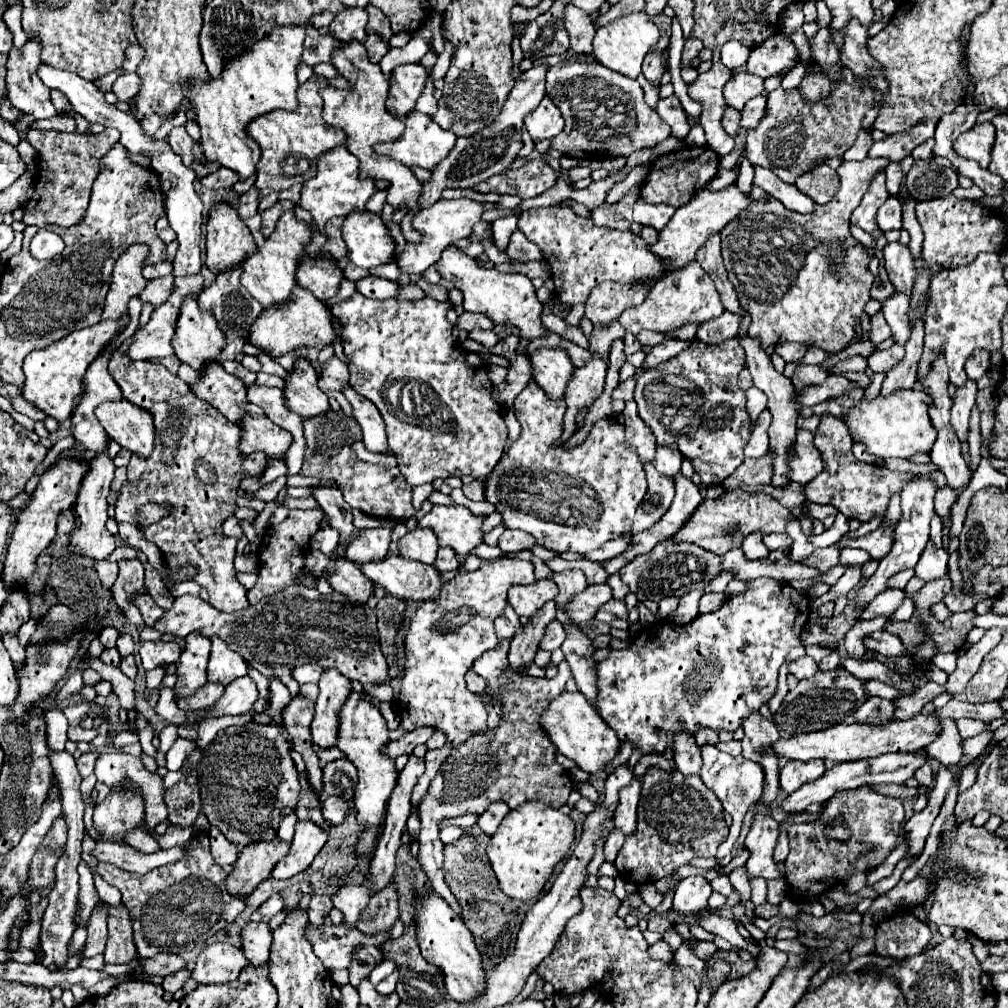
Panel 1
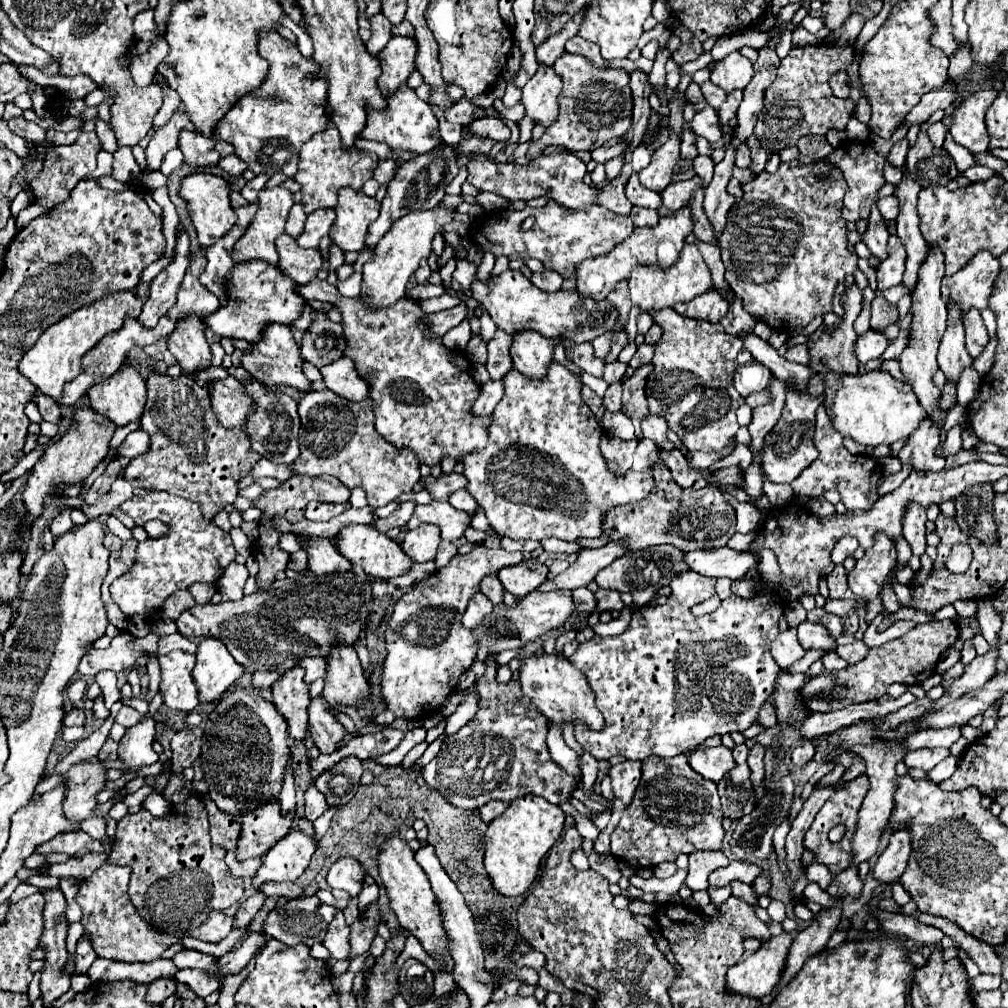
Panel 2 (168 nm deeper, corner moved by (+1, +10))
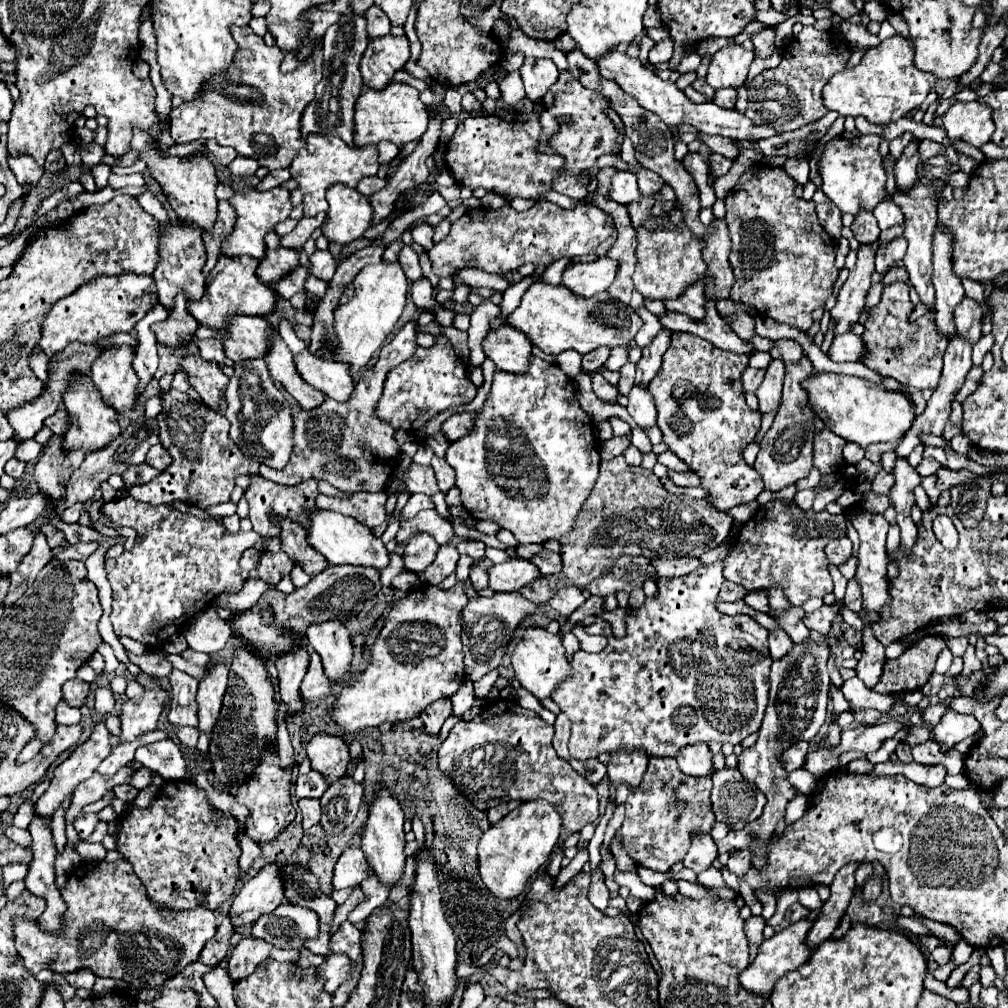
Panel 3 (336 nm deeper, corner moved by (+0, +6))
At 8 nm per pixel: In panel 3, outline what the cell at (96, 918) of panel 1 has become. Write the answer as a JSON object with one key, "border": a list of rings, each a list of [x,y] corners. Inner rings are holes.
{"border":[[[78,970],[78,972],[66,974],[66,982],[68,982],[72,988],[76,988],[76,990],[78,990],[78,988],[92,990],[94,980],[96,980],[96,976],[94,976],[92,972],[88,972],[88,970]]]}

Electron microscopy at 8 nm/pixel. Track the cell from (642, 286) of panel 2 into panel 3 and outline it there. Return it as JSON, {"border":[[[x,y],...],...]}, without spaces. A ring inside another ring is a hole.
{"border":[[[680,204],[674,206],[674,210],[668,212],[670,224],[676,224],[676,228],[668,228],[664,222],[658,222],[654,228],[636,228],[638,236],[638,248],[636,248],[636,272],[632,276],[634,288],[650,300],[664,300],[664,298],[678,298],[686,286],[698,282],[702,274],[706,272],[708,264],[704,262],[702,250],[704,250],[704,238],[698,238],[684,222],[684,214],[680,210]]]}

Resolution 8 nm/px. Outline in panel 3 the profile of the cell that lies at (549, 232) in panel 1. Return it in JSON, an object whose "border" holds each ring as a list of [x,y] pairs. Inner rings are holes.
{"border":[[[536,200],[536,204],[526,210],[526,212],[516,212],[510,204],[506,204],[500,210],[492,210],[492,208],[476,208],[476,210],[466,210],[466,214],[462,218],[458,218],[452,226],[448,236],[442,242],[436,242],[432,246],[432,250],[428,252],[430,262],[432,262],[432,272],[442,278],[442,276],[452,276],[454,272],[462,270],[462,268],[480,268],[484,272],[494,272],[494,274],[506,274],[512,270],[518,270],[524,264],[534,264],[534,266],[548,266],[560,258],[578,258],[578,256],[586,256],[586,254],[598,254],[604,256],[612,244],[616,242],[616,228],[612,218],[602,212],[596,206],[576,206],[576,208],[560,208],[552,202],[544,202],[544,200]]]}

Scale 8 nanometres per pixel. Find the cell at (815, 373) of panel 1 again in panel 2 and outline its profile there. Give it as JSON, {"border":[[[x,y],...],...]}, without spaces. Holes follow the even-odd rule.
{"border":[[[795,344],[795,346],[789,346],[787,352],[785,352],[785,358],[787,358],[789,362],[797,362],[797,364],[809,364],[809,362],[811,362],[807,344]]]}

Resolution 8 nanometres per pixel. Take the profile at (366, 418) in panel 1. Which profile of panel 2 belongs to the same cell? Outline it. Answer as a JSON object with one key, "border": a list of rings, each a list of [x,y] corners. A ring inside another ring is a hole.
{"border":[[[339,358],[333,364],[327,364],[327,368],[321,368],[321,374],[323,374],[323,382],[327,384],[327,388],[333,390],[335,394],[351,402],[367,400],[369,386],[355,372],[355,364],[349,358]]]}

